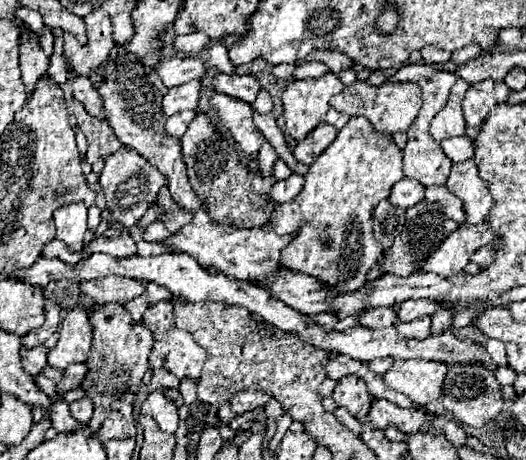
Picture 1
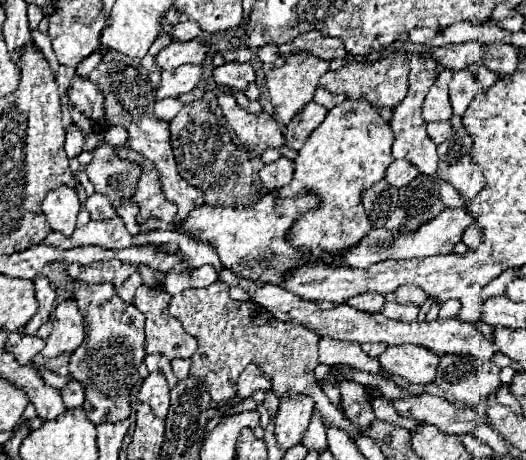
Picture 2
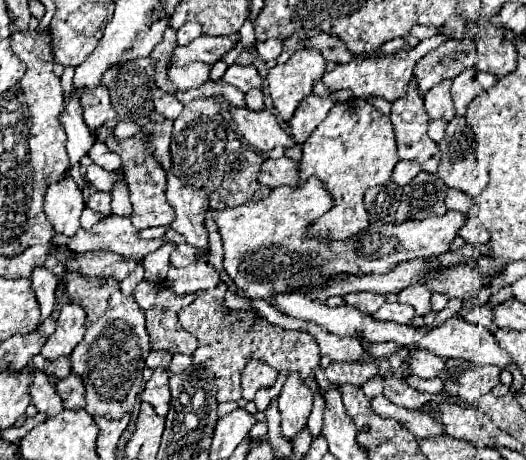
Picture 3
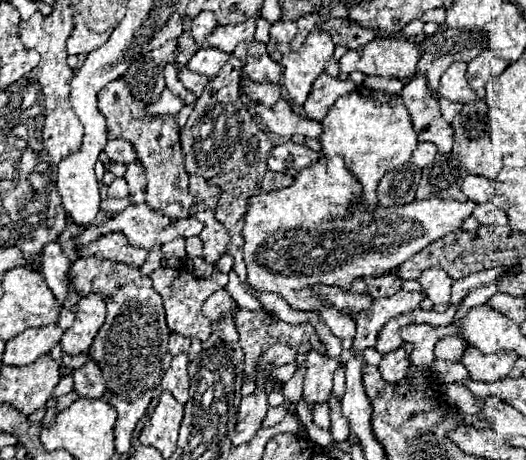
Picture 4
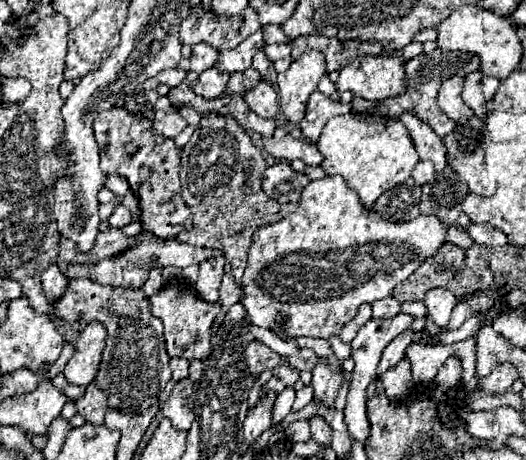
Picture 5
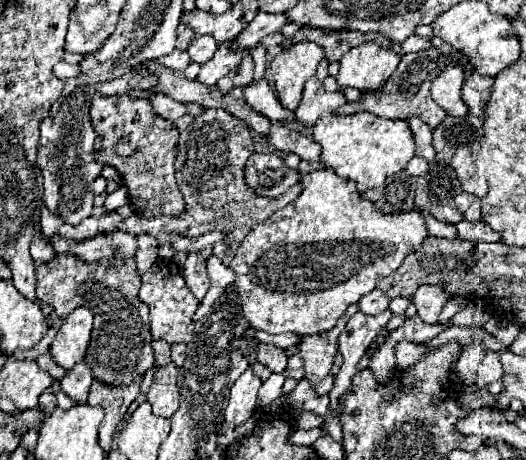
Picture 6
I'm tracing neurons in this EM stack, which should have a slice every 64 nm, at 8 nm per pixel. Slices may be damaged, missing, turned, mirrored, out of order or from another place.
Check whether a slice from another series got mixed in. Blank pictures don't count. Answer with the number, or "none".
none

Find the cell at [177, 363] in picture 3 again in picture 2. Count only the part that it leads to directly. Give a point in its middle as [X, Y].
[181, 368]

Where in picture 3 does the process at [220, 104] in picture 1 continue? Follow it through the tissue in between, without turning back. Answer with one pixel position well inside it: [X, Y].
[263, 131]

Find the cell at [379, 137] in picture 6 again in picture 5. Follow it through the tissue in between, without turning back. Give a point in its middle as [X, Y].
[372, 155]

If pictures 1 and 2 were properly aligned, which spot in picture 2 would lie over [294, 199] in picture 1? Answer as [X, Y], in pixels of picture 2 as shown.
[282, 184]

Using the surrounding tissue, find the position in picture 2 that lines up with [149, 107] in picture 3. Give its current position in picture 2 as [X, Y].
[149, 107]

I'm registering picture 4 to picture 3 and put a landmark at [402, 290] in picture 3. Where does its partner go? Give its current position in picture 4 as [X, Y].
[418, 274]

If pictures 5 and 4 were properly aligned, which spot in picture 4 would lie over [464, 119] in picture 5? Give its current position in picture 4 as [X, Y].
[470, 100]

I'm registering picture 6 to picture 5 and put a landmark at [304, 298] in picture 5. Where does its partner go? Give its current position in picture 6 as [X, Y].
[290, 289]

